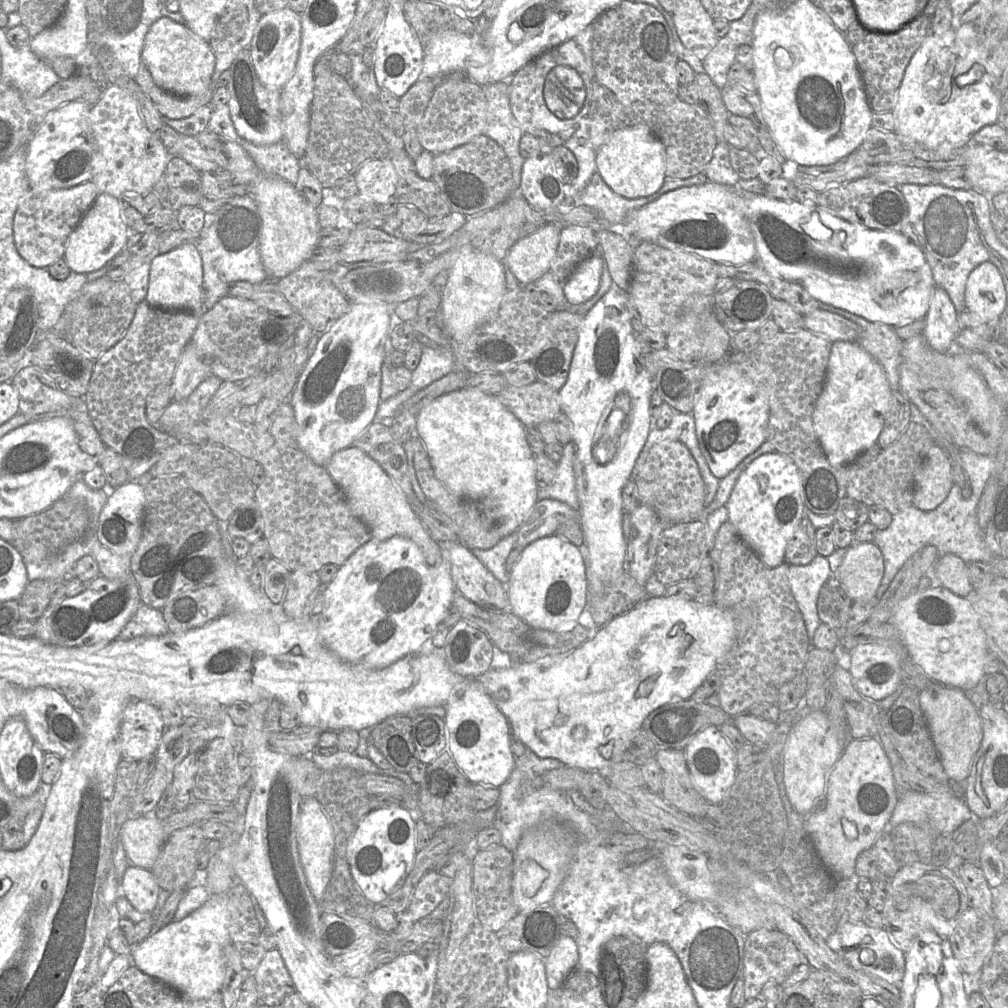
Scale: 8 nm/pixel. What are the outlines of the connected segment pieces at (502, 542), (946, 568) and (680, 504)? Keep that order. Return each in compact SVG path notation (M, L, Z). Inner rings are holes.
M517 534L501 537L495 546L489 549L471 549L485 567L503 584L508 583L507 558L516 547Z
M948 553L938 558L935 572L943 588L959 597L968 597L972 591L967 564L957 555Z
M666 439L654 444L635 483L639 502L652 508L667 524L694 521L705 508L705 484L698 465L679 441Z

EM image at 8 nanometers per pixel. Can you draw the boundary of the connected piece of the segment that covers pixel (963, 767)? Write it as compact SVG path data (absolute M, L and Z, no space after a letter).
M938 683L922 689L919 692L919 701L944 770L952 783L964 783L983 738L979 712L969 701L965 692Z

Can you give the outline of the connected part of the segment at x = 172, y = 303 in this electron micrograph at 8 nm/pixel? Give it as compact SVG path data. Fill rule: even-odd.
M196 242L183 243L167 253L159 253L151 262L145 300L151 306L171 310L188 310L201 314L203 308L203 264Z

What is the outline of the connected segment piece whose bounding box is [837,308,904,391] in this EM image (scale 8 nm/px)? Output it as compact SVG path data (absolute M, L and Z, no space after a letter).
M837 308L837 314L841 315L844 318L847 318L859 327L859 336L857 338L858 343L877 360L882 366L891 390L901 390L900 386L900 377L899 369L903 363L903 341L897 336L895 328L891 326L884 326L886 324L878 324L875 322L868 321L860 316L855 314L844 313L845 310Z

